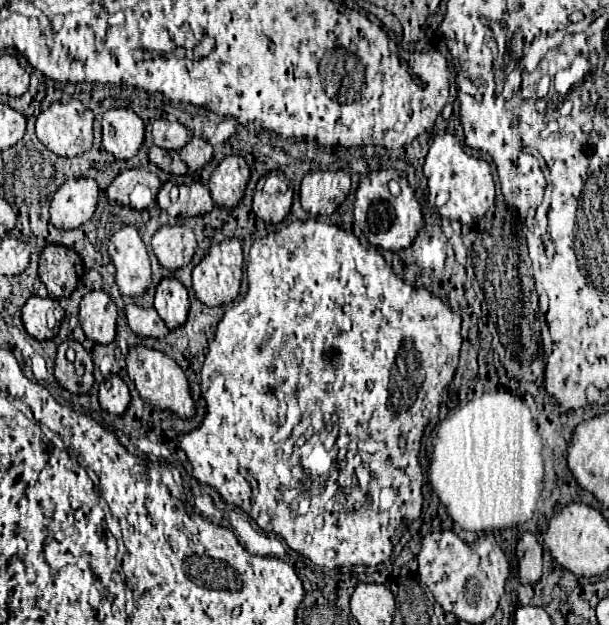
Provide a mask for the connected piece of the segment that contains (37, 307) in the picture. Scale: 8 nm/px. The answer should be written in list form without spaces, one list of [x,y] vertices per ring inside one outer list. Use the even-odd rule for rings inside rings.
[[[33,295],[33,297],[29,297],[27,303],[23,305],[23,313],[21,313],[23,325],[25,325],[27,333],[33,335],[37,341],[53,339],[53,331],[49,329],[49,323],[47,323],[47,311],[49,311],[49,309],[53,309],[57,323],[61,323],[65,311],[63,311],[63,307],[61,307],[61,303],[59,303],[57,299]]]

